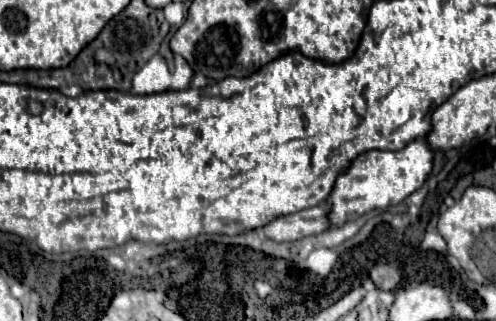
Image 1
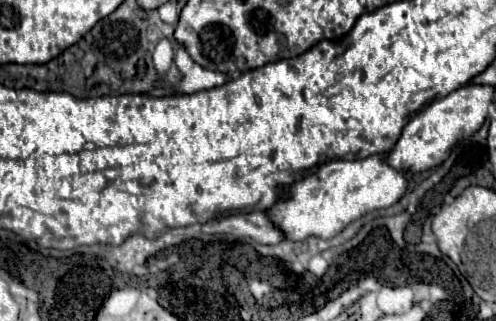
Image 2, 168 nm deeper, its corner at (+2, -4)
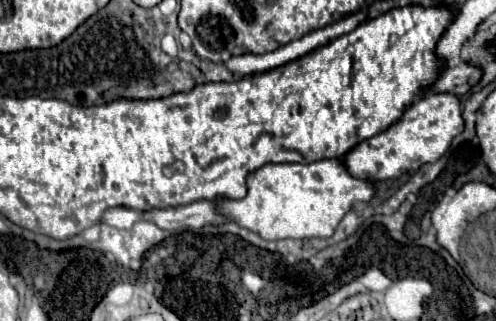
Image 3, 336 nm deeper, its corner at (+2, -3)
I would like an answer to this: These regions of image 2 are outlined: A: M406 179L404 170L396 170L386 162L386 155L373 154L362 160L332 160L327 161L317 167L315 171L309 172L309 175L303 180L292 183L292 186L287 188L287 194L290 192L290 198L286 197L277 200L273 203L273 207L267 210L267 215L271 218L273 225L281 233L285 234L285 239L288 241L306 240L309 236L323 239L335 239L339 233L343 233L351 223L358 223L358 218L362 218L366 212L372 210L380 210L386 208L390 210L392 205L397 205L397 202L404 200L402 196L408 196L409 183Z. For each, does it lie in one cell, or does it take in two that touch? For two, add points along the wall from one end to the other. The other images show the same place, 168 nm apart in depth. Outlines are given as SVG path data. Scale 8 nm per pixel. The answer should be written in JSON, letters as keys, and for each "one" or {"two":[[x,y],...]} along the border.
{"A":"one"}

